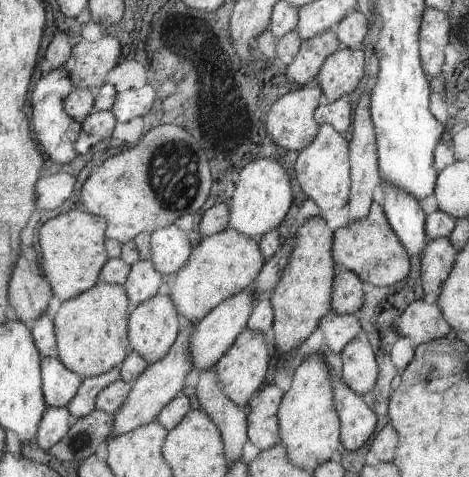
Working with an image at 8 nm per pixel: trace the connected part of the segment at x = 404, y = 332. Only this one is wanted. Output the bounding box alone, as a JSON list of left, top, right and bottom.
[395,300,451,348]

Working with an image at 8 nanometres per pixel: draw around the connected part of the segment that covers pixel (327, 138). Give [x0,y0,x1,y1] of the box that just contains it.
[293,124,351,212]

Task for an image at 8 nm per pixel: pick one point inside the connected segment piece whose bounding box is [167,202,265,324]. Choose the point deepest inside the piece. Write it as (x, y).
(225, 263)

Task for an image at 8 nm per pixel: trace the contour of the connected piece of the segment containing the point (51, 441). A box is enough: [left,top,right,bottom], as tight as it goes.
[35,408,75,452]

